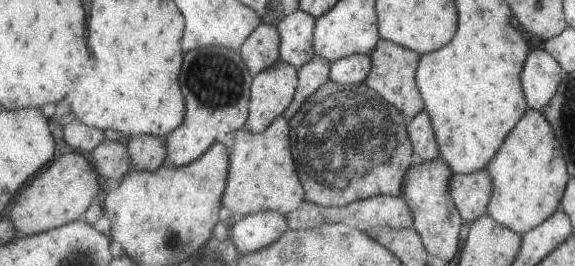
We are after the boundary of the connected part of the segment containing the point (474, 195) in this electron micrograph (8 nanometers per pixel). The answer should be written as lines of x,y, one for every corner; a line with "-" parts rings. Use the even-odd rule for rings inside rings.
485,169
470,174
453,174
449,193
463,222
474,222
486,213
492,192
492,181

